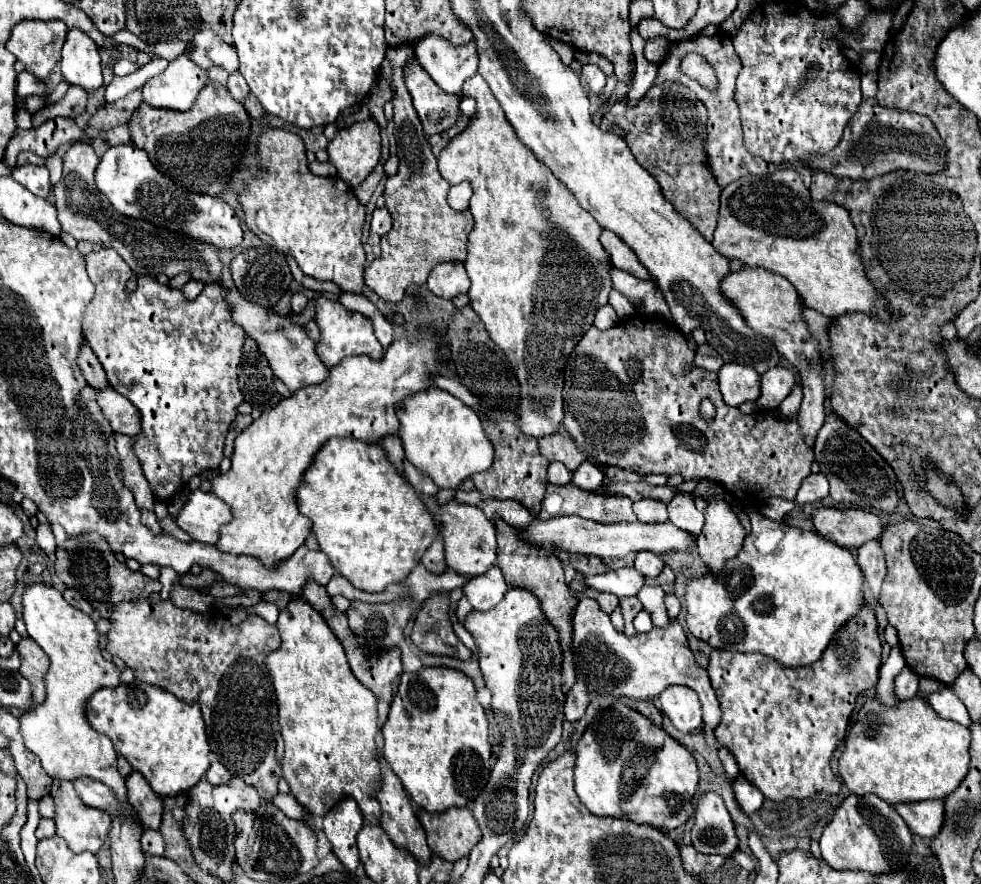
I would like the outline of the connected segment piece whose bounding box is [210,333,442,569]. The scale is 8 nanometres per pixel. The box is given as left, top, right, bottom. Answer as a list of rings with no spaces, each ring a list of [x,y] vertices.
[[[424,333],[422,341],[414,343],[408,339],[398,339],[386,349],[384,359],[380,361],[368,359],[364,355],[346,357],[340,365],[330,369],[330,377],[324,383],[304,387],[292,397],[282,399],[274,409],[264,411],[260,419],[244,429],[234,445],[232,467],[226,473],[210,477],[210,491],[232,509],[232,521],[220,527],[216,549],[230,555],[252,555],[268,569],[288,559],[288,555],[304,545],[312,525],[304,515],[300,515],[296,507],[296,489],[320,443],[332,437],[352,437],[368,443],[378,443],[384,435],[396,435],[400,423],[394,413],[395,404],[418,391],[428,389],[433,384],[432,380],[439,375],[442,360],[438,355],[438,337],[438,333]]]

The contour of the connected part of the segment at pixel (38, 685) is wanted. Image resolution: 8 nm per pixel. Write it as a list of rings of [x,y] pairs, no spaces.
[[[22,639],[18,643],[20,651],[20,669],[18,673],[30,681],[32,685],[32,705],[42,705],[44,703],[44,671],[48,671],[48,657],[32,639]]]

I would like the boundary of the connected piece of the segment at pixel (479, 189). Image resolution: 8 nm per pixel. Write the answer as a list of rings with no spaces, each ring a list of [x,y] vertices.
[[[474,75],[464,81],[462,95],[476,101],[476,119],[472,119],[468,127],[440,151],[438,171],[450,185],[468,181],[474,191],[470,201],[474,229],[468,239],[468,257],[464,261],[472,279],[468,291],[470,307],[514,367],[520,383],[520,431],[530,437],[552,435],[558,431],[564,417],[562,385],[566,359],[580,341],[580,335],[592,327],[596,309],[608,303],[608,293],[612,289],[612,261],[600,243],[602,227],[598,221],[584,211],[552,171],[540,165],[532,151],[520,143],[492,91],[488,91],[488,83],[484,83],[480,75]]]

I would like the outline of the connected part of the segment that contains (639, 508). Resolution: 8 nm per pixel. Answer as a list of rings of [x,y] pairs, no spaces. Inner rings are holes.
[[[642,499],[634,503],[634,513],[638,517],[638,521],[642,523],[664,523],[668,521],[668,511],[666,511],[666,503],[658,501],[658,499]]]

